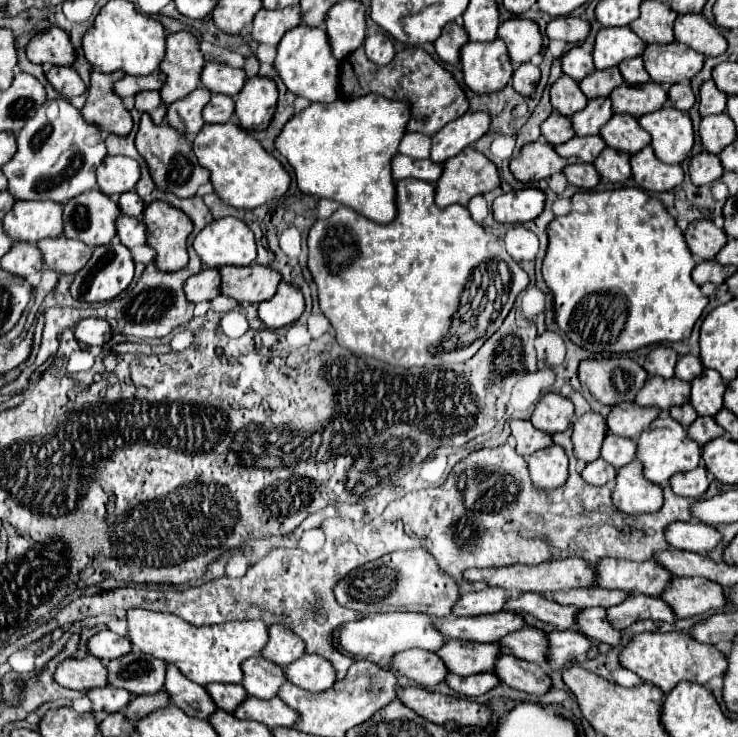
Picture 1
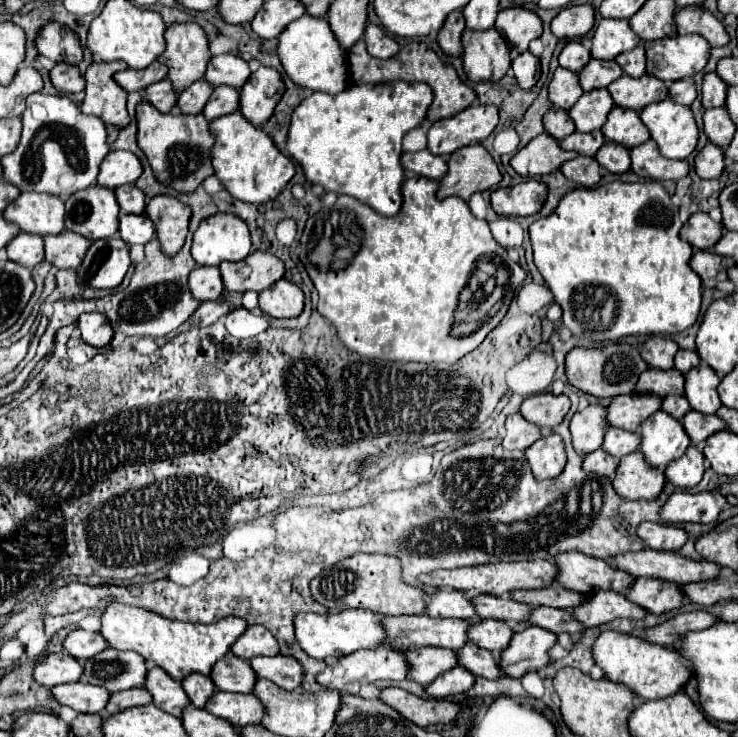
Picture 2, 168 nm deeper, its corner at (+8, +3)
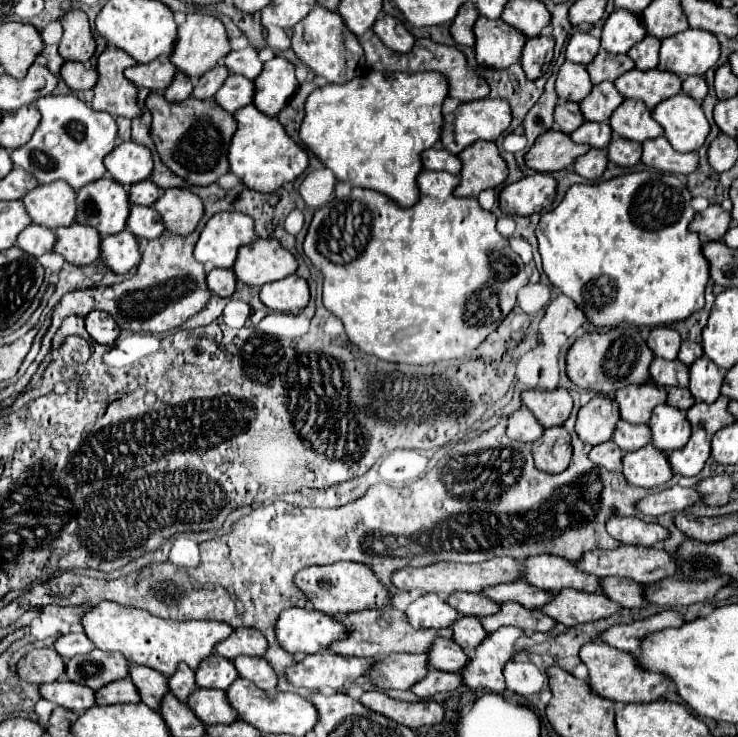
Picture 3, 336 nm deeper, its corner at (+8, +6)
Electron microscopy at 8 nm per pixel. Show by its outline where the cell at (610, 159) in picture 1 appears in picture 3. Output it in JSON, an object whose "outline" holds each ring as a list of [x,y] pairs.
{"outline":[[[614,139],[608,145],[608,159],[620,167],[634,167],[642,157],[642,145],[630,139]]]}

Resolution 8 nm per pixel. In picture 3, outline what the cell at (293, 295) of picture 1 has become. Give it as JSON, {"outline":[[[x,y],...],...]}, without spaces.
{"outline":[[[290,275],[286,279],[266,283],[260,287],[260,301],[272,311],[298,313],[310,301],[308,283],[298,275]]]}

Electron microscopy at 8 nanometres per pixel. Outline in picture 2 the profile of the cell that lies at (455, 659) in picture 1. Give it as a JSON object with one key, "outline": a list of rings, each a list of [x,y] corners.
{"outline":[[[414,648],[406,650],[406,660],[410,664],[410,680],[416,680],[422,686],[428,686],[442,672],[458,666],[454,660],[454,650],[448,648]]]}

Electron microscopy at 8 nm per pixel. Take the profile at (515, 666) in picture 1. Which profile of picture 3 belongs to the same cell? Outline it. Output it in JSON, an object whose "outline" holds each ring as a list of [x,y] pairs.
{"outline":[[[444,637],[434,639],[434,645],[430,645],[430,649],[426,651],[426,657],[428,657],[428,667],[446,673],[458,673],[462,665],[466,665],[468,661],[468,655],[462,649],[458,649],[458,645],[452,639]]]}

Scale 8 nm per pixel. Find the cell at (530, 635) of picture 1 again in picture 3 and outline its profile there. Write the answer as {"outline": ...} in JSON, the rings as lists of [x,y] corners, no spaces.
{"outline":[[[458,617],[458,621],[450,627],[452,629],[452,641],[456,641],[466,653],[474,649],[474,645],[480,645],[484,637],[488,635],[480,623],[478,617]]]}

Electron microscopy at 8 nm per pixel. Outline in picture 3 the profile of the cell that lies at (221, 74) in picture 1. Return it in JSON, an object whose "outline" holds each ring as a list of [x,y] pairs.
{"outline":[[[246,47],[242,51],[232,51],[226,55],[224,65],[230,69],[230,73],[240,73],[248,79],[256,79],[262,71],[262,61],[258,59],[258,51],[252,47]]]}

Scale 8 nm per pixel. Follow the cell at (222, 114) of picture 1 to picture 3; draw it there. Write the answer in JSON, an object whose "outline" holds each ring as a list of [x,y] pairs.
{"outline":[[[230,75],[222,85],[222,89],[214,95],[218,105],[228,113],[234,113],[244,105],[252,103],[252,97],[254,97],[254,81],[242,75]]]}

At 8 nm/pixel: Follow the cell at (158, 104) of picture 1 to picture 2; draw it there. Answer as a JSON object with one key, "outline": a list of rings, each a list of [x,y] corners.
{"outline":[[[164,78],[162,82],[150,84],[146,90],[146,100],[150,104],[154,104],[154,108],[158,108],[158,112],[170,112],[176,104],[176,92],[172,90],[172,84],[168,78]]]}

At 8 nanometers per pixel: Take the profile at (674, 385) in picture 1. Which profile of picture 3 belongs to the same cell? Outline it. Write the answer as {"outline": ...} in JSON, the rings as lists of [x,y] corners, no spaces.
{"outline":[[[654,357],[650,365],[650,377],[654,383],[664,387],[688,387],[688,367],[682,365],[682,361],[666,361]]]}

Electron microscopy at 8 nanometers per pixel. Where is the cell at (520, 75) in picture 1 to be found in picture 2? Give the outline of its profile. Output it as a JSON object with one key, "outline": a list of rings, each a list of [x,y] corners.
{"outline":[[[530,52],[518,54],[512,60],[512,70],[514,70],[514,76],[518,80],[518,86],[524,88],[524,90],[528,90],[528,88],[532,88],[536,84],[538,68],[540,68],[540,62]]]}

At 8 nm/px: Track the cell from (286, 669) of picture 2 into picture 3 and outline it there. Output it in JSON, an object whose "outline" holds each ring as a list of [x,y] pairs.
{"outline":[[[236,657],[234,667],[242,679],[252,681],[262,691],[274,691],[276,689],[276,673],[262,657]]]}

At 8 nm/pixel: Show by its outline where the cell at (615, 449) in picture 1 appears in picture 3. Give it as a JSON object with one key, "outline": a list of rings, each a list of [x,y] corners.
{"outline":[[[620,419],[614,429],[612,439],[624,453],[628,453],[628,451],[638,451],[644,445],[648,445],[650,437],[652,437],[652,433],[650,433],[648,425],[632,425],[632,423]]]}

